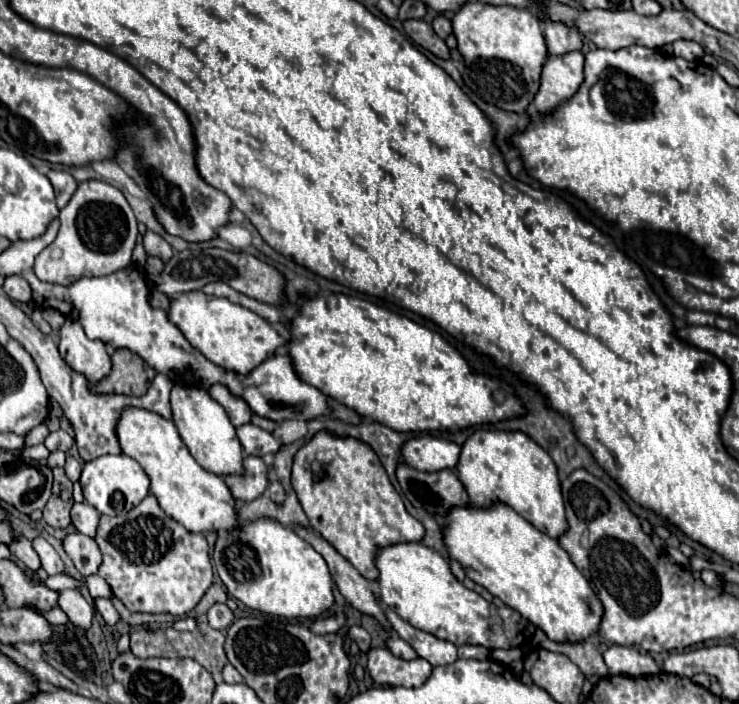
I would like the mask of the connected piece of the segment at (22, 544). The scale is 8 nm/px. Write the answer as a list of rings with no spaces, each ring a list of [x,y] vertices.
[[[16,532],[16,536],[20,536],[20,540],[12,540],[12,544],[8,544],[10,552],[12,552],[20,562],[24,562],[26,568],[38,570],[38,568],[40,568],[40,558],[38,558],[38,554],[34,552],[32,542],[30,542],[28,538],[24,538],[22,534],[18,534],[18,532]]]

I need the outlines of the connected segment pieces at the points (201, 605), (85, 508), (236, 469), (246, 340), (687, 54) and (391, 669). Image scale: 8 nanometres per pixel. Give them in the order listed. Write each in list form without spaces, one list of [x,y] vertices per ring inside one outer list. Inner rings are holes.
[[[212,584],[208,588],[208,592],[204,594],[204,598],[198,602],[198,606],[194,608],[196,610],[196,616],[202,616],[208,612],[208,608],[214,604],[214,602],[226,602],[226,592],[220,584]]]
[[[76,502],[72,506],[72,524],[76,526],[78,532],[82,532],[86,536],[96,536],[98,520],[100,520],[100,514],[90,504]]]
[[[174,384],[170,392],[170,406],[172,422],[178,428],[182,442],[202,468],[218,476],[242,474],[242,446],[236,438],[236,430],[230,424],[224,408],[214,398],[210,398],[204,388]]]
[[[200,290],[184,292],[170,300],[168,320],[172,320],[184,338],[208,360],[240,374],[248,374],[252,368],[262,364],[270,352],[276,352],[278,346],[286,344],[286,340],[280,338],[272,326],[252,310],[230,302],[228,298],[208,296]]]
[[[676,40],[672,46],[674,46],[674,54],[686,60],[698,60],[704,56],[704,48],[692,40]]]
[[[374,648],[368,652],[368,674],[376,684],[384,686],[420,686],[432,674],[432,666],[424,658],[402,660],[388,652],[388,648]]]

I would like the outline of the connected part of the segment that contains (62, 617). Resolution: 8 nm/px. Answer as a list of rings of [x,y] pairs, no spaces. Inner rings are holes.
[[[54,608],[54,610],[50,610],[50,612],[40,612],[42,616],[46,616],[46,620],[50,622],[50,624],[54,624],[54,626],[66,626],[68,624],[68,616],[60,610],[60,608]]]

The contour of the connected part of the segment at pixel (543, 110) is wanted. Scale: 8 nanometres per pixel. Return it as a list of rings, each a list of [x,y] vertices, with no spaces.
[[[570,52],[566,56],[548,56],[542,68],[540,90],[534,106],[540,114],[552,114],[560,104],[570,100],[584,82],[584,56]]]

